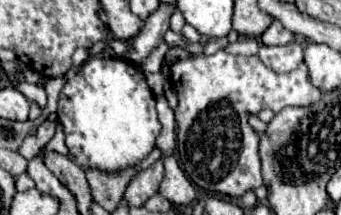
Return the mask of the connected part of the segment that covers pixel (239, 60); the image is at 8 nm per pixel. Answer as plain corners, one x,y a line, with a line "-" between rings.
224,49
214,55
190,55
176,59
170,67
172,87
178,95
178,155
182,169
206,191
242,197
246,191
262,185
262,169
258,157
258,135
248,125
248,115
262,109
282,111
284,107
312,105
322,91
312,85
306,63
290,73
268,69
258,55
232,55

